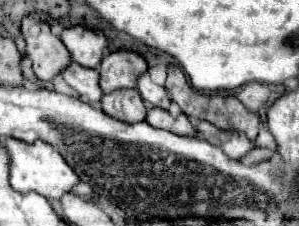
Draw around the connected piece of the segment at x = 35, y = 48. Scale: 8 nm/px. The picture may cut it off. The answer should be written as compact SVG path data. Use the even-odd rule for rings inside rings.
M26 16L22 20L22 36L26 40L26 54L32 60L34 74L42 82L50 82L72 62L62 40L52 34L50 24Z

